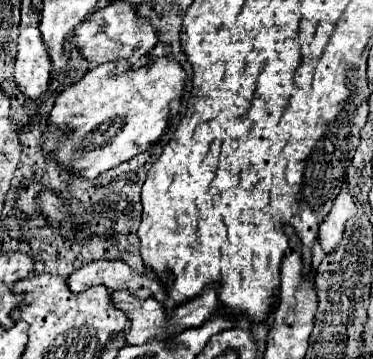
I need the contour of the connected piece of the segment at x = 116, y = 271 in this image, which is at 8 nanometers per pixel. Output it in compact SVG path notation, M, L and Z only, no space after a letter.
M92 261L68 275L68 289L72 293L82 293L88 287L104 285L110 291L130 291L138 299L146 297L160 297L164 293L164 285L158 277L148 279L146 273L136 275L126 263L122 261Z

